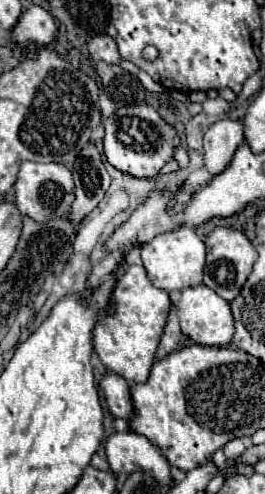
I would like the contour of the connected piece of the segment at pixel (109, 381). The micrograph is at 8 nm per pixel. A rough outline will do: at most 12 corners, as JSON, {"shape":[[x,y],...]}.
{"shape":[[108,373],[100,381],[114,417],[132,421],[134,405],[124,377]]}

